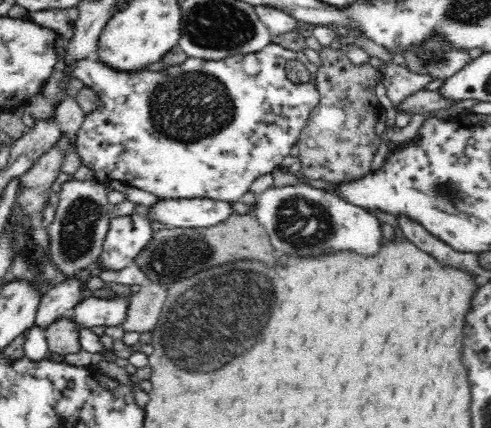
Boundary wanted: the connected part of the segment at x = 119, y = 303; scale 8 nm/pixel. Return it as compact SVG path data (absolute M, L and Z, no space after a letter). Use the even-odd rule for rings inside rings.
M119 294L110 299L94 296L84 298L74 306L73 314L78 323L88 328L104 326L107 330L121 331L122 324L128 318L131 295Z

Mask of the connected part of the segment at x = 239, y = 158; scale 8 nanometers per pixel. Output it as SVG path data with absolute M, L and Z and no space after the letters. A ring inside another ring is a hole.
M272 43L254 54L236 54L224 60L188 57L181 65L162 71L118 72L96 59L76 59L69 64L72 80L94 90L103 106L87 116L78 132L75 150L83 166L94 172L100 184L121 180L164 200L191 198L236 202L250 184L278 169L291 148L300 140L310 114L321 100L317 88L317 66L306 53ZM298 60L309 70L310 80L296 84L288 79L286 64Z

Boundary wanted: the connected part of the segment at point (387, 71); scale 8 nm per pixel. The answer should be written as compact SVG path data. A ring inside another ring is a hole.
M382 61L382 64L376 69L386 87L388 98L395 107L402 100L406 100L410 94L422 90L428 82L432 81L429 76L412 74L403 65L394 64L392 61Z

